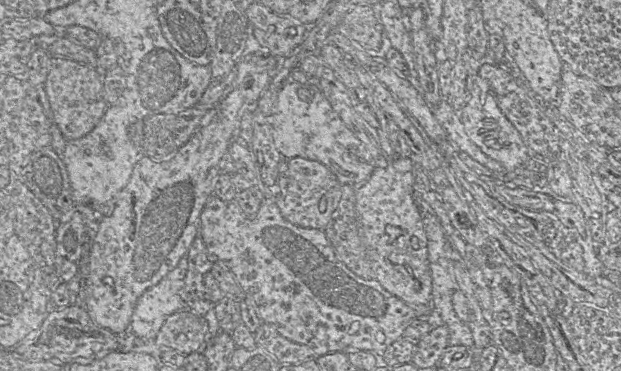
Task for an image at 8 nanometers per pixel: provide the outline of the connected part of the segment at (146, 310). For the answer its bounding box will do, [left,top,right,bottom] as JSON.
[129,254,188,339]

